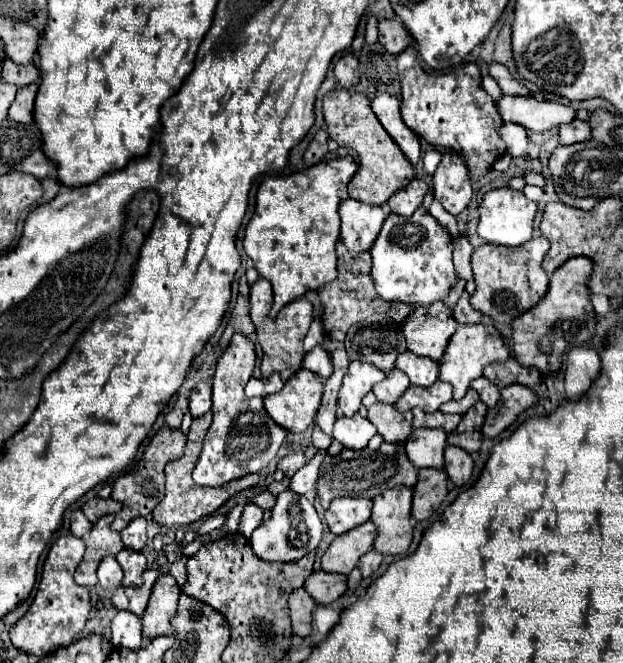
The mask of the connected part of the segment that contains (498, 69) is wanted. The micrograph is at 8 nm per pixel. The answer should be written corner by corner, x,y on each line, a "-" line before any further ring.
492,64
490,66
490,76
496,78
498,86
508,96
532,96
532,92
518,78
514,78
510,74
510,70
506,66
502,66
502,64

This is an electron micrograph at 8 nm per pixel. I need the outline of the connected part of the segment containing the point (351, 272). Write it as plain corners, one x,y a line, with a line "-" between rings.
342,240
336,244
336,252
338,252
338,278
334,282
322,286
318,290
318,294
320,294
320,300
324,304
322,322
324,322
326,334
330,338
344,340
348,328
354,322
360,322
360,320
368,318
372,312
390,312
394,306
390,304
390,308
386,310
386,302
374,292
374,280
370,276
370,264
372,264
370,252
364,252
364,254
354,258
354,256
348,254

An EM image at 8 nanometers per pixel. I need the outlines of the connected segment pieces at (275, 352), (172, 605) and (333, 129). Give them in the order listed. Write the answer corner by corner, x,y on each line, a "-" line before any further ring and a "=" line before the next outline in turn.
258,278
250,286
250,318
256,326
258,342
264,350
260,370
262,370
262,376
270,376
272,372
278,372
282,376
282,380
286,382
302,366
302,358
304,358
302,340
308,332
308,326
312,324
312,304
306,298
298,298
298,300
290,302
286,308
282,308
280,314
276,316
276,320
270,318
270,308
272,308
272,286
266,278
=
162,574
154,582
154,592
142,616
142,636
152,640
156,636
172,636
174,628
170,624
176,614
180,588
170,574
=
344,88
324,94
324,120
328,124
328,136
338,142
338,146
352,148
358,154
360,170
348,184
350,198
382,206
396,190
404,188
406,184
410,184
410,180
414,180
416,168
410,164
410,160
406,160
406,156
402,156
398,144
394,144
394,140
386,136
386,130
382,128
382,124
378,124
378,118
374,116
370,102
364,94

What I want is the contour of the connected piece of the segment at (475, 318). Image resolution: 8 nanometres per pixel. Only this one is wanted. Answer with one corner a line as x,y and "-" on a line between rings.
464,292
462,298
458,300
458,304
454,306
454,318
456,322
460,324
476,324
476,322
482,322
482,314
474,308
470,308
470,302
468,302
468,294

